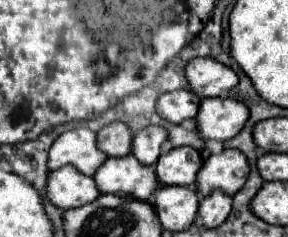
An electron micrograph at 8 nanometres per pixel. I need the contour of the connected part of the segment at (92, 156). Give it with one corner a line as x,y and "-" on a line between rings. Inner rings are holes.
76,128
60,134
48,150
48,168
56,170
62,166
74,166
86,176
94,176
96,168
106,156
96,148
96,134
88,128

